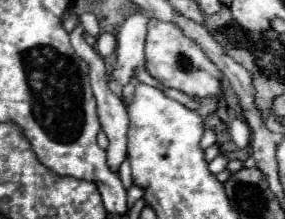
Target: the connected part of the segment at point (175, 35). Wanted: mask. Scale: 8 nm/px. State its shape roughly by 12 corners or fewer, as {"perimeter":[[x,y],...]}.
{"perimeter":[[149,18],[147,72],[191,98],[223,92],[223,72],[175,22]]}

